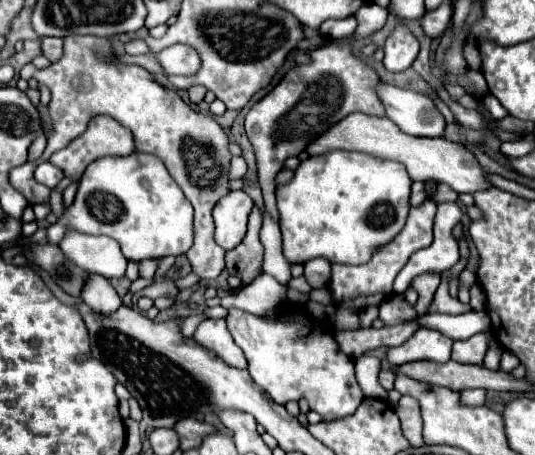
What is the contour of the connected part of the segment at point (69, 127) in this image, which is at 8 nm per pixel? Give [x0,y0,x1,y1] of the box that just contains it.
[20,36,233,281]

